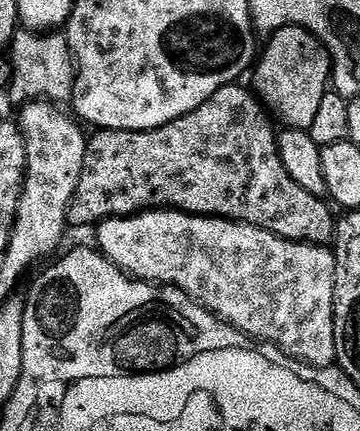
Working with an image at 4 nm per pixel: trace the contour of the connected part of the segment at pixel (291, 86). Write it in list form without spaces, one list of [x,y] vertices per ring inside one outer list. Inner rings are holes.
[[[279,28],[270,33],[267,49],[262,49],[253,68],[253,91],[263,101],[264,108],[284,129],[309,130],[313,117],[321,107],[321,98],[329,90],[333,80],[331,57],[323,43],[303,28]]]

